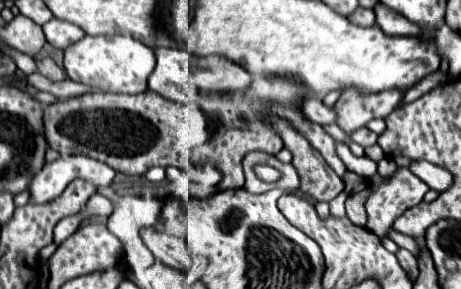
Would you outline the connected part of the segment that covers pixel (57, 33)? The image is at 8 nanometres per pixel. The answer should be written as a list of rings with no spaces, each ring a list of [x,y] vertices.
[[[53,18],[47,24],[43,24],[43,32],[47,36],[47,42],[51,42],[55,48],[61,48],[61,50],[79,42],[85,36],[85,32],[79,26],[59,18]]]

